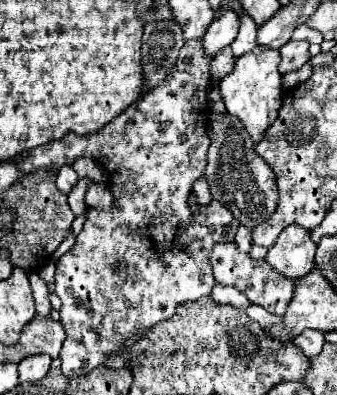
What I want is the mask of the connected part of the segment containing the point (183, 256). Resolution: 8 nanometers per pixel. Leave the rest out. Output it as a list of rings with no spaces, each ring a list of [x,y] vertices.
[[[200,39],[186,41],[180,49],[172,77],[150,89],[142,99],[134,101],[106,127],[90,135],[76,135],[70,131],[62,139],[26,151],[24,161],[18,165],[24,173],[50,165],[58,171],[62,165],[74,163],[78,157],[92,157],[106,167],[110,189],[116,197],[116,207],[112,209],[86,211],[86,223],[78,233],[76,243],[56,263],[56,295],[62,299],[60,323],[66,331],[66,341],[60,351],[60,369],[66,377],[82,377],[90,373],[104,365],[116,349],[132,347],[132,343],[142,339],[144,331],[150,331],[156,323],[172,317],[180,303],[210,295],[214,277],[208,263],[208,251],[212,249],[212,243],[232,241],[238,229],[238,219],[216,201],[210,201],[210,207],[200,207],[196,219],[192,219],[188,207],[192,183],[202,177],[206,151],[210,147],[210,137],[206,133],[206,117],[210,113],[206,101],[210,63],[212,57],[206,55]]]

